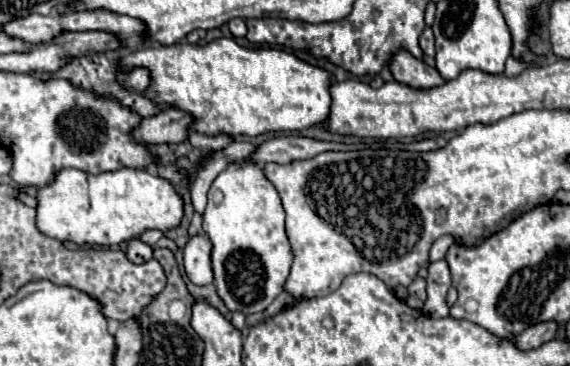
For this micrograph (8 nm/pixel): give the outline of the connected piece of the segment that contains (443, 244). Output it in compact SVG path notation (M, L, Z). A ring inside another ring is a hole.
M450 234L438 238L438 240L432 244L432 250L430 250L430 262L444 258L444 256L446 256L446 250L448 250L452 244L454 244L454 236L450 236Z

